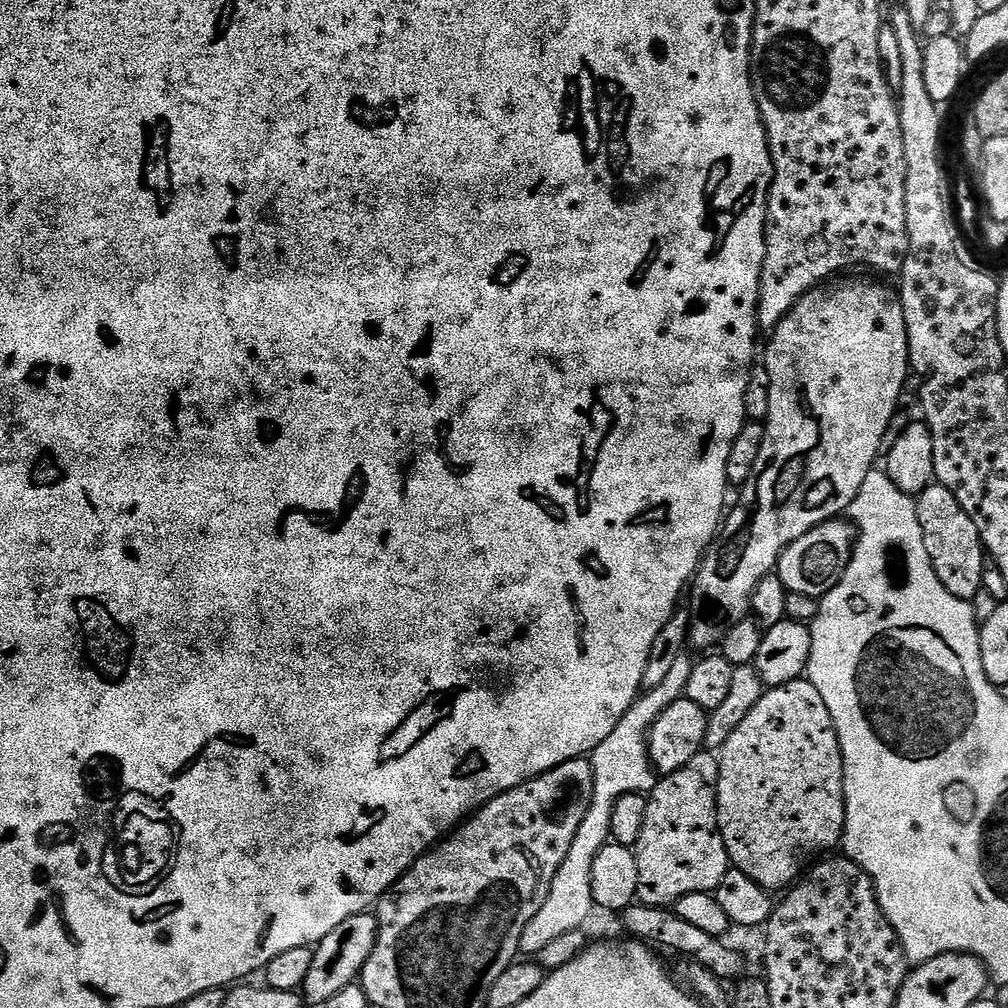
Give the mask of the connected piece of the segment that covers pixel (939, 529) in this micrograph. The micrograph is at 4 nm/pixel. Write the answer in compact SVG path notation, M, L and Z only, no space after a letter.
M935 482L929 484L925 492L919 493L916 509L918 522L922 526L922 542L926 542L926 554L930 554L930 566L934 566L938 582L942 582L942 586L950 590L954 598L971 602L983 589L986 569L986 553L978 526L974 526L970 514L958 506L958 498L954 498L946 486Z

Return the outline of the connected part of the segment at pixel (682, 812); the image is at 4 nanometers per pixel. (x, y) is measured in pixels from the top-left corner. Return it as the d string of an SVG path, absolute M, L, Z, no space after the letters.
M711 751L699 752L682 770L657 779L648 796L646 822L636 847L639 903L655 908L674 906L686 894L715 893L730 870L728 851L716 817L719 759Z

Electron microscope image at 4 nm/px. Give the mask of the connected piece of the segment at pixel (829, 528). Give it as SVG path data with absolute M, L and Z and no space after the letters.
M844 518L828 520L814 530L802 534L798 542L794 542L780 555L778 575L789 592L823 598L840 581L840 575L844 573L852 557L853 547L853 525Z

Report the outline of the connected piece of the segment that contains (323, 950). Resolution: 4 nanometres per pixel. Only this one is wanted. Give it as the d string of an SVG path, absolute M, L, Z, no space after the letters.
M371 911L360 912L357 916L346 918L342 926L334 926L326 938L314 948L314 962L310 962L310 974L306 974L306 982L302 989L302 996L316 1006L323 1006L338 994L345 986L357 983L360 973L363 972L366 962L376 945L376 923L375 915Z

